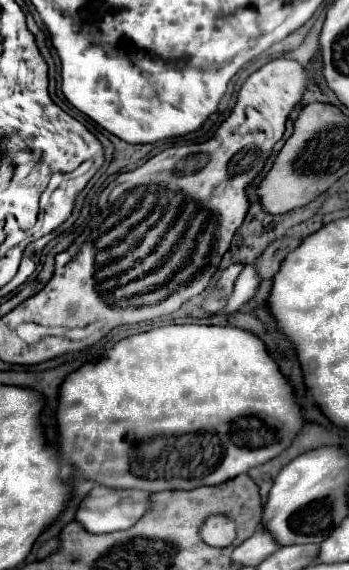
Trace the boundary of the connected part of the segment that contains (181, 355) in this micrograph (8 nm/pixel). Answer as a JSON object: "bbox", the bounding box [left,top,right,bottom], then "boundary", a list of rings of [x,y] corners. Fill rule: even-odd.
{"bbox":[57,325,307,493],"boundary":[[[167,325],[167,327],[151,329],[147,333],[131,335],[119,341],[113,349],[105,353],[101,361],[87,363],[65,379],[65,383],[61,385],[57,421],[59,421],[61,449],[69,457],[69,461],[73,463],[79,475],[99,485],[117,487],[117,489],[141,489],[141,491],[151,491],[151,493],[167,491],[167,489],[197,489],[201,485],[225,483],[281,455],[285,449],[291,447],[293,439],[297,437],[301,427],[307,423],[293,385],[283,377],[277,361],[269,355],[263,339],[253,335],[247,329],[239,329],[231,325],[225,325],[225,327],[221,325]]]}

